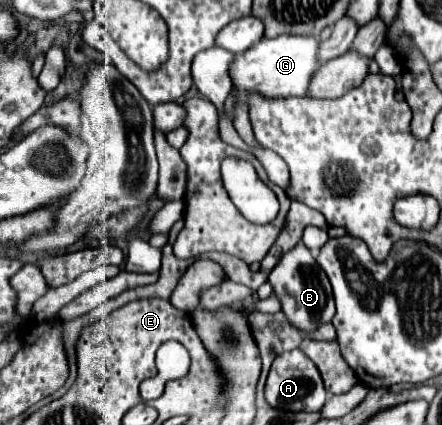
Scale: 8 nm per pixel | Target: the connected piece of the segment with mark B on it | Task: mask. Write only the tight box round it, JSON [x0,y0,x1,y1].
[268,245,334,333]

